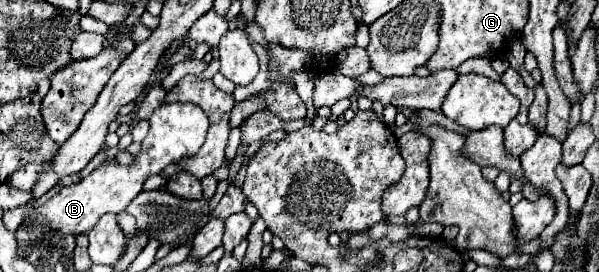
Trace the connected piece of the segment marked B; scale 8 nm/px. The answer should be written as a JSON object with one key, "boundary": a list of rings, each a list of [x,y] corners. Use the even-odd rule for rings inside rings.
{"boundary":[[[192,102],[186,104],[162,104],[154,110],[150,116],[150,132],[142,140],[140,152],[134,156],[134,164],[118,164],[118,162],[104,162],[100,164],[92,174],[82,178],[76,184],[64,186],[54,198],[50,198],[46,204],[30,210],[24,216],[24,222],[16,230],[18,240],[18,254],[24,256],[24,250],[32,244],[36,244],[42,238],[42,232],[46,228],[54,228],[58,234],[82,234],[92,230],[102,214],[108,212],[124,212],[126,206],[142,192],[142,186],[148,176],[162,174],[162,170],[172,164],[180,162],[184,158],[194,156],[200,146],[204,144],[208,130],[208,118],[206,114]],[[26,228],[32,228],[34,232],[26,232]]]}

